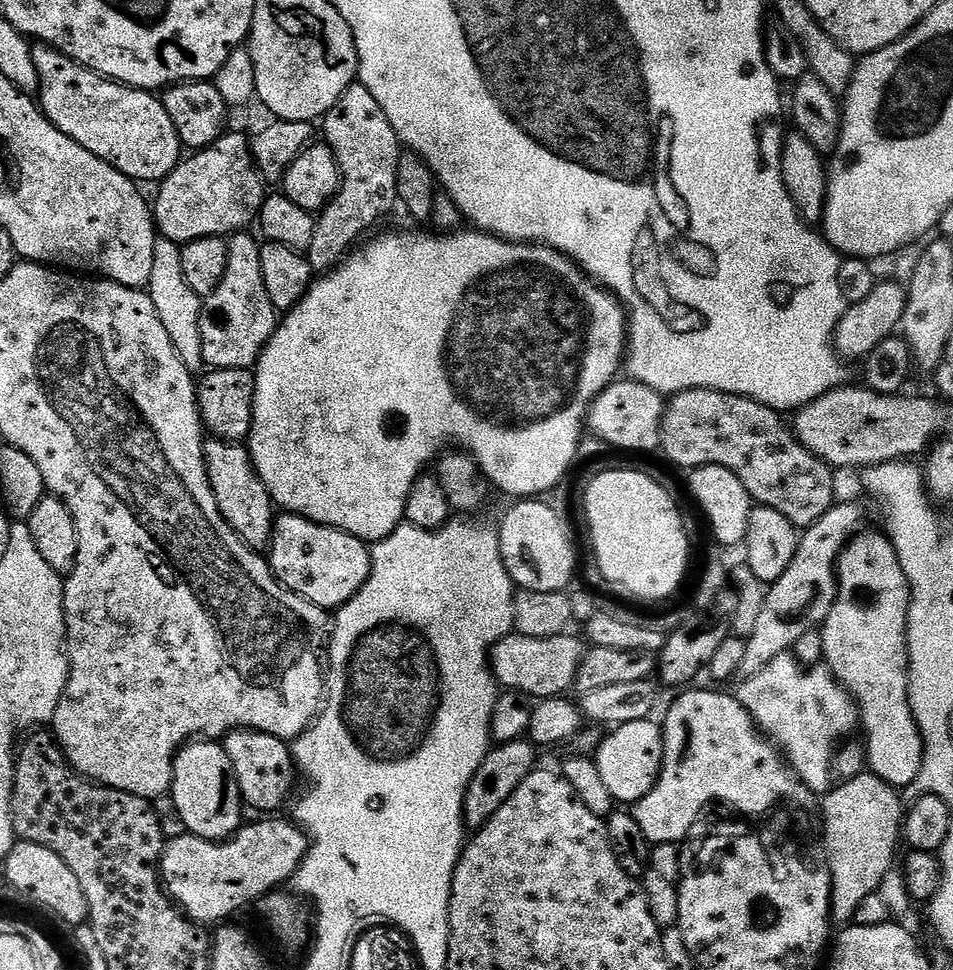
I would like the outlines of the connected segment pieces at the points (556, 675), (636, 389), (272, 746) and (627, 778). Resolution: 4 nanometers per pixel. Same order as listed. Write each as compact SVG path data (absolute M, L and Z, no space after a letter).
M515 630L497 642L490 653L492 675L501 689L521 692L537 701L564 696L573 691L578 666L586 651L586 644L579 635L565 634L550 638L530 638Z
M620 378L605 392L598 394L596 401L588 407L586 424L590 432L601 436L606 443L613 444L616 450L636 452L632 454L652 454L648 452L660 448L660 417L664 415L665 407L666 400L661 393L634 379Z
M233 728L222 743L226 754L230 754L230 766L234 766L234 778L238 782L240 799L249 809L257 808L257 813L272 814L288 800L292 787L298 781L296 761L292 758L292 749L277 736L249 732L242 728Z
M649 718L638 722L626 722L622 726L613 728L601 739L596 748L594 753L596 765L602 773L604 785L610 790L612 799L617 805L635 806L642 798L646 798L646 794L650 794L650 790L654 790L654 786L658 782L664 761L665 729L659 728L654 721L655 719Z

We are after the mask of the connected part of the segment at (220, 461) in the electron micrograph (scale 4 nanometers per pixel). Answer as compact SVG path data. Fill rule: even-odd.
M208 438L204 441L204 465L208 471L208 481L214 494L214 502L218 502L218 510L222 518L242 538L242 542L253 550L267 549L272 543L272 524L278 512L274 507L270 494L258 478L252 456L243 443L231 440Z

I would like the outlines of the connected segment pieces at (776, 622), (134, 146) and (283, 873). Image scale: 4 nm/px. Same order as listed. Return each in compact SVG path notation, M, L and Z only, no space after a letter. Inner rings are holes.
M833 503L832 508L818 518L809 528L803 529L796 545L794 562L766 591L766 602L762 602L762 614L758 617L758 623L754 626L754 634L746 640L746 658L742 658L742 666L738 666L736 676L741 681L754 678L774 658L778 658L783 652L792 652L796 647L798 638L802 634L819 629L824 619L830 614L832 603L836 601L836 585L838 583L838 561L840 553L843 552L845 544L857 535L860 524L860 508L856 504Z
M37 43L32 57L40 83L38 107L66 138L74 138L78 146L137 182L159 182L174 171L182 159L182 145L159 95L99 76L46 44Z
M256 818L256 820L251 824L251 822L245 823L241 826L234 835L229 836L227 840L207 840L201 836L194 836L191 834L183 834L184 836L176 836L167 841L164 845L164 853L160 856L160 878L164 885L164 891L172 897L172 903L179 906L185 916L189 916L195 924L201 926L211 926L219 925L221 922L228 922L235 912L240 912L243 908L248 908L255 905L257 902L264 899L269 892L277 891L281 886L287 885L291 881L293 874L300 869L300 864L304 860L305 854L308 852L308 845L310 843L308 835L304 832L303 828L299 824L293 822L291 819L288 820L272 820L276 818Z

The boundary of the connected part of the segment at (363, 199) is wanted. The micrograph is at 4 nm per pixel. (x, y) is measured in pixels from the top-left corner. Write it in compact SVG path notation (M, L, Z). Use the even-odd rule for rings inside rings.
M353 82L330 111L323 113L322 120L323 139L340 167L340 188L316 216L314 238L306 253L313 269L320 274L335 268L369 235L367 232L391 210L392 204L394 208L396 174L402 155L402 145L390 126L390 118L382 114L382 106L378 106L374 94L364 84Z

